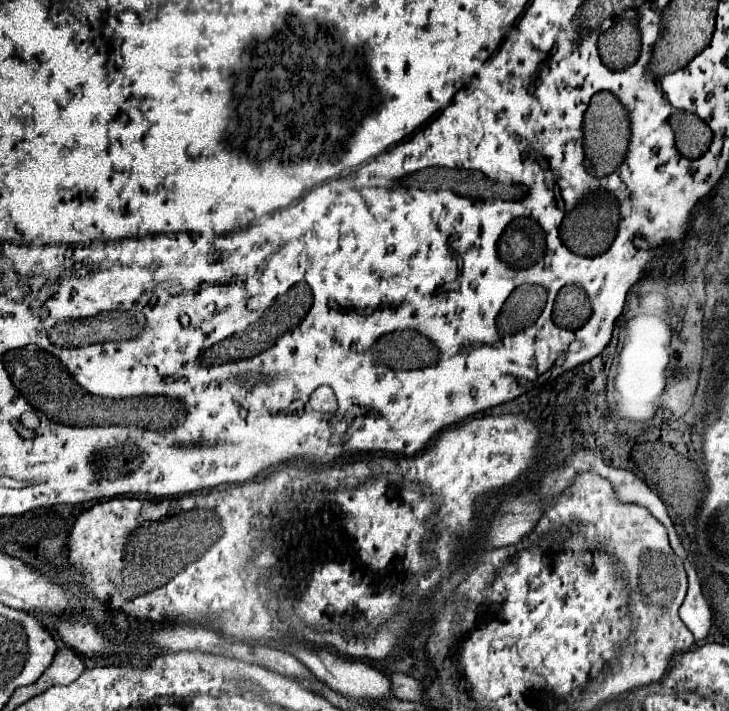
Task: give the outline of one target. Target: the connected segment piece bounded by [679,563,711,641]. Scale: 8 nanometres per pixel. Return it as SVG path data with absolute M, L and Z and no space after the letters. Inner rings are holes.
M689 563L687 577L689 577L689 589L687 589L687 597L679 609L679 617L687 625L687 629L693 633L695 641L701 641L703 637L707 637L707 633L711 629L711 609L701 593L697 571L691 563Z

